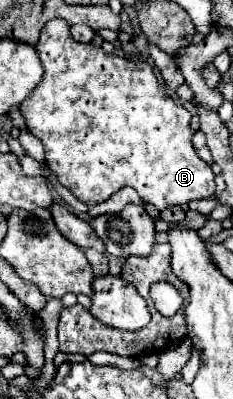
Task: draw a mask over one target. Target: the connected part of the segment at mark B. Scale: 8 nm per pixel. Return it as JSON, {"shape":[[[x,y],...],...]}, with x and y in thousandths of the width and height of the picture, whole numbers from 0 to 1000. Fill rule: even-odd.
{"shape":[[[266,48],[206,53],[172,83],[155,128],[172,138],[189,188],[137,238],[103,253],[103,263],[86,263],[86,278],[112,298],[120,328],[189,363],[206,424],[232,429],[258,459],[352,509],[378,519],[421,514],[524,469],[575,469],[592,489],[678,529],[918,489],[918,434],[824,368],[824,288],[712,238],[712,228],[678,213],[661,168],[635,153],[558,153],[506,138],[464,138],[438,118],[403,118],[395,108],[343,113],[309,103],[292,63]]]}

